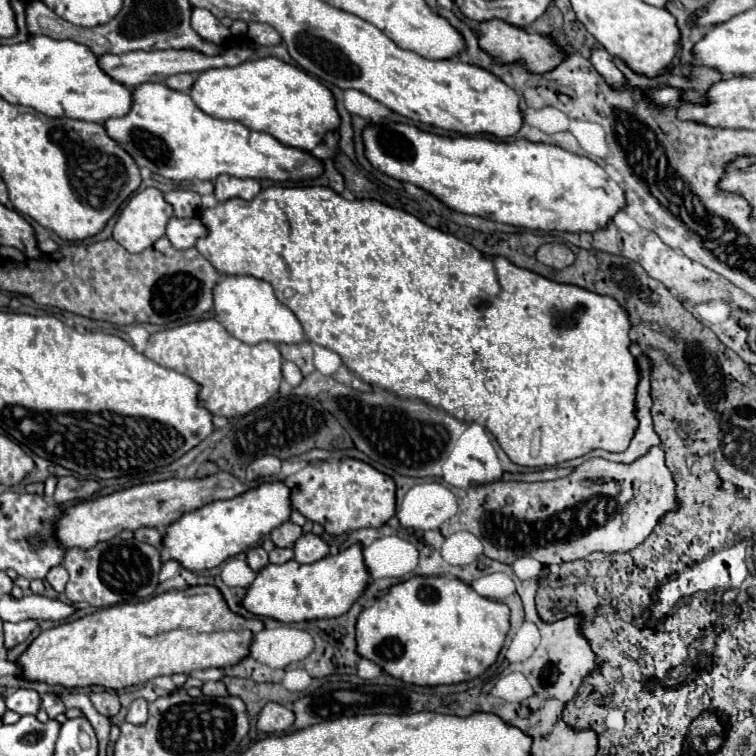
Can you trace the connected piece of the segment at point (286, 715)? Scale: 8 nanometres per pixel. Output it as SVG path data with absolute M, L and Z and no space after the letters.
M266 703L266 707L258 715L258 731L264 733L280 733L286 731L294 723L294 713L280 703Z

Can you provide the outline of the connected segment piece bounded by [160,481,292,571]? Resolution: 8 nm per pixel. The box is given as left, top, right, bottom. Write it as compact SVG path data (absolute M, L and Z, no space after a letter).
M282 481L262 483L234 499L212 501L196 511L184 513L176 523L170 523L160 547L160 559L178 561L188 571L204 571L218 567L222 561L250 549L260 543L274 527L282 525L290 517L290 489Z

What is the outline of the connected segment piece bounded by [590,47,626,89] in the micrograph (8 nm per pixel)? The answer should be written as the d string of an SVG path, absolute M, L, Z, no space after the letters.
M592 47L592 49L590 49L590 61L592 61L594 69L596 69L612 87L620 89L620 87L626 85L622 73L616 69L612 57L610 57L602 47Z

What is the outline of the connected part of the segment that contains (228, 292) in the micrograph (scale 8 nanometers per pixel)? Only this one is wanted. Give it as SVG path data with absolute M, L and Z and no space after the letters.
M226 275L216 287L214 287L214 311L218 319L226 325L226 329L240 341L248 345L256 345L262 341L270 343L302 343L304 341L304 329L296 315L274 297L272 287L256 277L248 275Z

